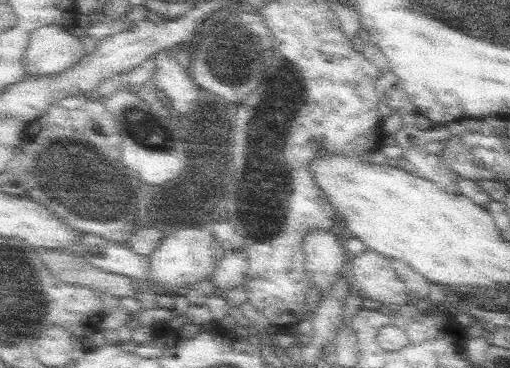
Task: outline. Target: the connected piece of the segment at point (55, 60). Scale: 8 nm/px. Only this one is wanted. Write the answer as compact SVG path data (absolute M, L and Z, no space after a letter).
M62 25L41 26L35 29L29 37L29 48L25 54L23 68L27 72L26 77L53 76L74 68L77 61L86 55L83 42L74 36L71 28Z

